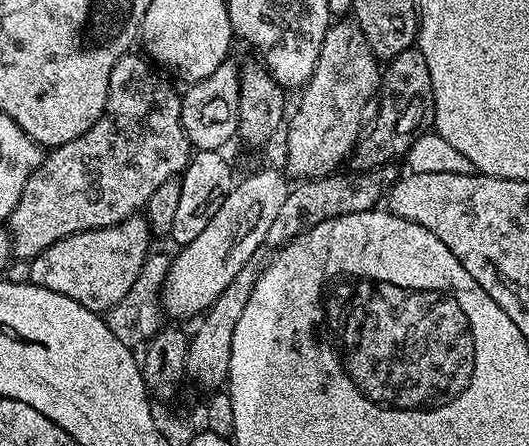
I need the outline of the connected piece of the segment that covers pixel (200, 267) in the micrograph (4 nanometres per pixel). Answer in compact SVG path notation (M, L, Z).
M262 169L259 173L244 178L243 181L241 178L230 190L224 203L220 203L220 211L216 211L216 215L212 215L208 227L204 227L204 231L200 231L200 235L196 235L196 239L192 239L192 243L181 246L177 250L178 254L173 254L161 292L161 312L166 317L168 315L170 319L194 316L197 318L199 315L205 314L210 304L220 295L220 291L224 291L224 287L228 287L228 283L232 283L232 279L236 279L240 267L244 267L244 263L255 260L257 253L254 252L266 245L268 227L272 227L276 215L280 215L280 207L284 207L284 199L288 199L292 188L291 182L281 172L279 173L274 169Z

